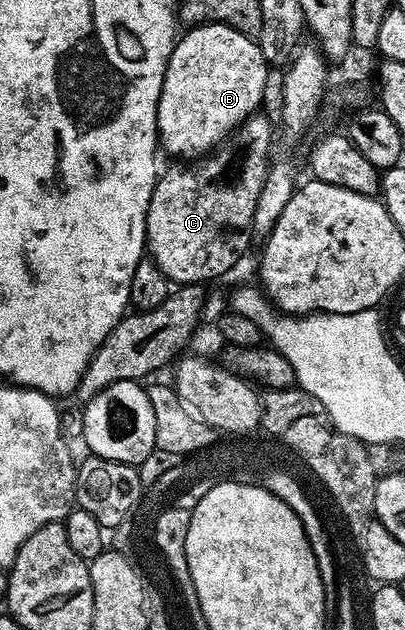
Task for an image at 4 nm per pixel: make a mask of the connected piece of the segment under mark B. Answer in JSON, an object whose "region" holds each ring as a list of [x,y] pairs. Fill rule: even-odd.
{"region":[[[211,22],[207,26],[186,29],[173,44],[167,72],[163,76],[163,92],[157,109],[160,149],[174,154],[177,160],[196,160],[216,150],[237,127],[262,109],[261,101],[265,98],[269,73],[271,67],[265,61],[261,47],[246,34],[235,32],[235,28]]]}

